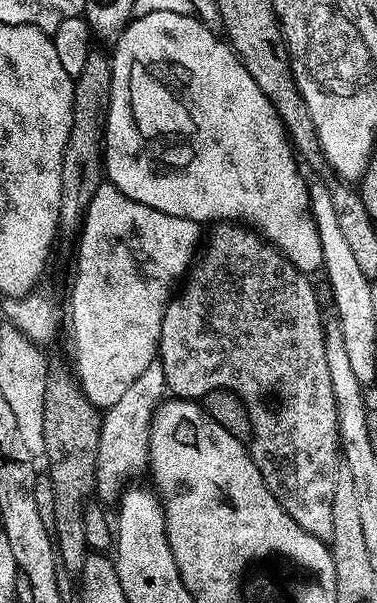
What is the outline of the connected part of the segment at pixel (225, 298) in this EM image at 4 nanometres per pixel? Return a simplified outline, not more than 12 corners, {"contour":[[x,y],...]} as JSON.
{"contour":[[225,222],[163,316],[166,389],[230,388],[267,490],[331,541],[317,292]]}

